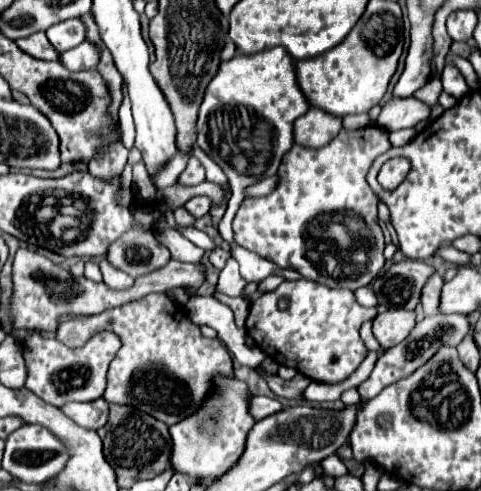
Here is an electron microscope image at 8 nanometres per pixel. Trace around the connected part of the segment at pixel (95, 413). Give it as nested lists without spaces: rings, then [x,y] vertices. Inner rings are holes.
[[[104,398],[94,400],[94,402],[68,402],[60,410],[72,422],[88,430],[98,430],[108,420],[108,402]]]

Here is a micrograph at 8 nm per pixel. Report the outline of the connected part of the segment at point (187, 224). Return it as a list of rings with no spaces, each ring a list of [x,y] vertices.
[[[176,208],[174,210],[174,218],[176,218],[176,224],[178,226],[184,226],[184,228],[194,228],[194,222],[196,218],[186,210],[186,208]]]

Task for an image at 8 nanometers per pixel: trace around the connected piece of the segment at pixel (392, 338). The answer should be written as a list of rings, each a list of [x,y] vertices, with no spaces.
[[[392,310],[378,314],[374,318],[374,336],[380,344],[382,350],[388,350],[396,344],[400,344],[408,332],[416,324],[416,314],[414,312],[404,312],[404,310]]]

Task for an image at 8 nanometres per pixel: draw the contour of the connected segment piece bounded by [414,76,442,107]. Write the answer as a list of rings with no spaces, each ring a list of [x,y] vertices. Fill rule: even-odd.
[[[434,76],[434,78],[430,78],[430,80],[428,80],[428,84],[424,84],[424,86],[422,86],[414,96],[416,96],[418,100],[422,100],[422,102],[432,107],[437,104],[440,92],[442,92],[440,78],[438,78],[438,76]]]

